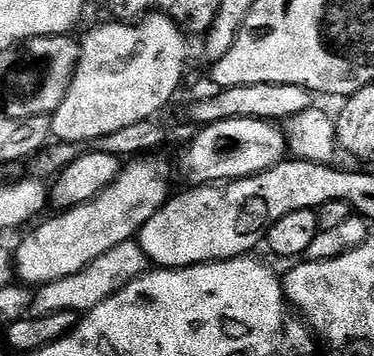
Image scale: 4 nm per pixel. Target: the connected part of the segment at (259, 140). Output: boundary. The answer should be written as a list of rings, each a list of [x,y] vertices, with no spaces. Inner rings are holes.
[[[225,119],[204,125],[196,133],[183,157],[183,173],[196,186],[252,177],[280,165],[289,153],[282,128],[261,119]]]

